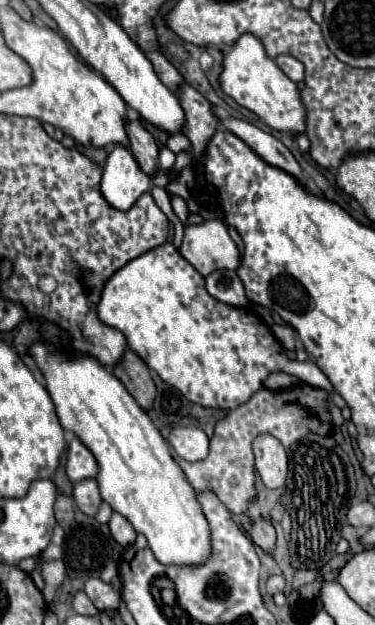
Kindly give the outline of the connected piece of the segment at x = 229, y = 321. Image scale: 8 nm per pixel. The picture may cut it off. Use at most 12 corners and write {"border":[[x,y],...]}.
{"border":[[171,243],[117,269],[97,315],[163,381],[237,409],[287,359]]}

